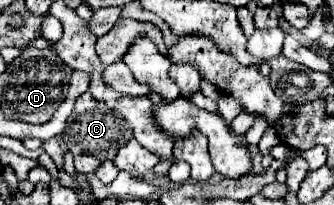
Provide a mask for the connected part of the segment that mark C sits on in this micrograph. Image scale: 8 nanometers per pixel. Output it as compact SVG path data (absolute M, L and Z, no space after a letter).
M85 92L83 96L79 96L75 100L75 110L67 122L67 130L61 134L67 150L73 152L73 156L77 154L95 154L99 160L105 158L113 158L115 156L115 148L121 148L127 140L133 138L131 128L127 128L127 122L123 120L123 116L115 114L115 110L107 108L101 102L95 102L95 98Z

